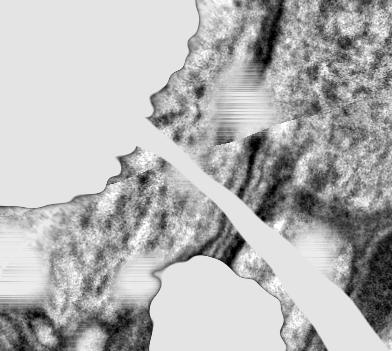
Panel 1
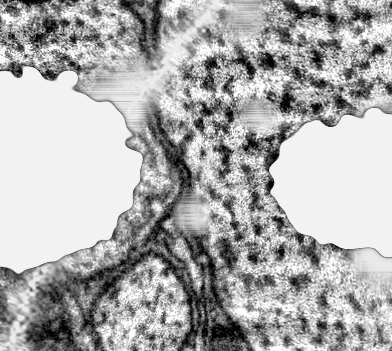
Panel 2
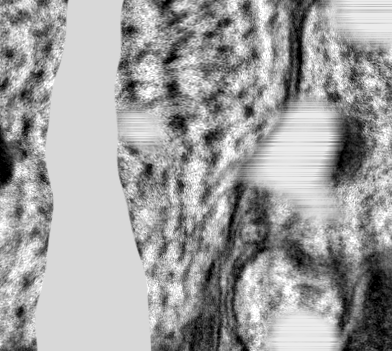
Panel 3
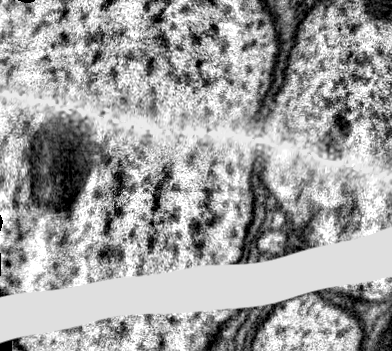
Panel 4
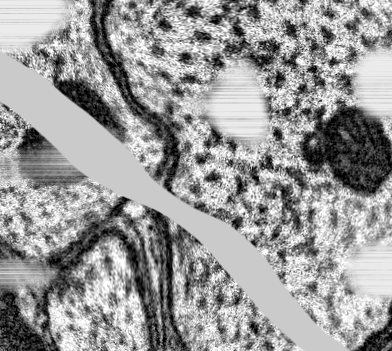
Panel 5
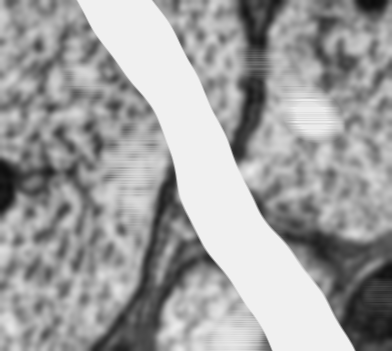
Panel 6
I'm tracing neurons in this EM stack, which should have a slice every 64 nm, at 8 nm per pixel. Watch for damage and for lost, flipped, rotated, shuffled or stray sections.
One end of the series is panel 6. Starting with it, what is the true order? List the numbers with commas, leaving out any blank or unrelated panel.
6, 1, 4, 3, 2, 5

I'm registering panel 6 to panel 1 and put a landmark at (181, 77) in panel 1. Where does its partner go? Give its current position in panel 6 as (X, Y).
(134, 137)

